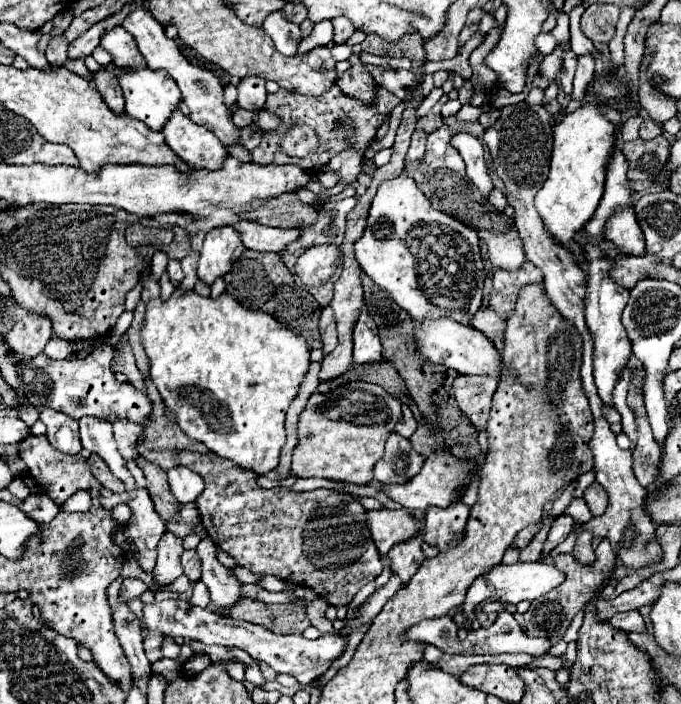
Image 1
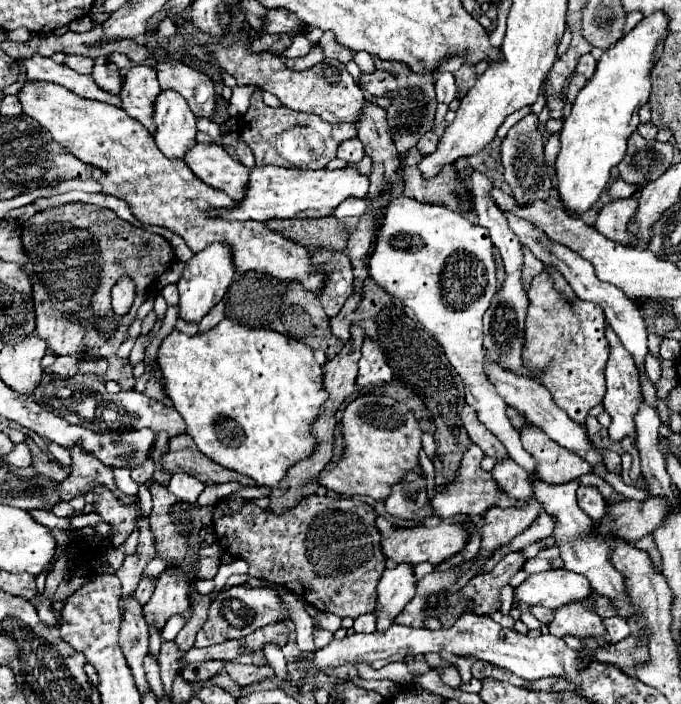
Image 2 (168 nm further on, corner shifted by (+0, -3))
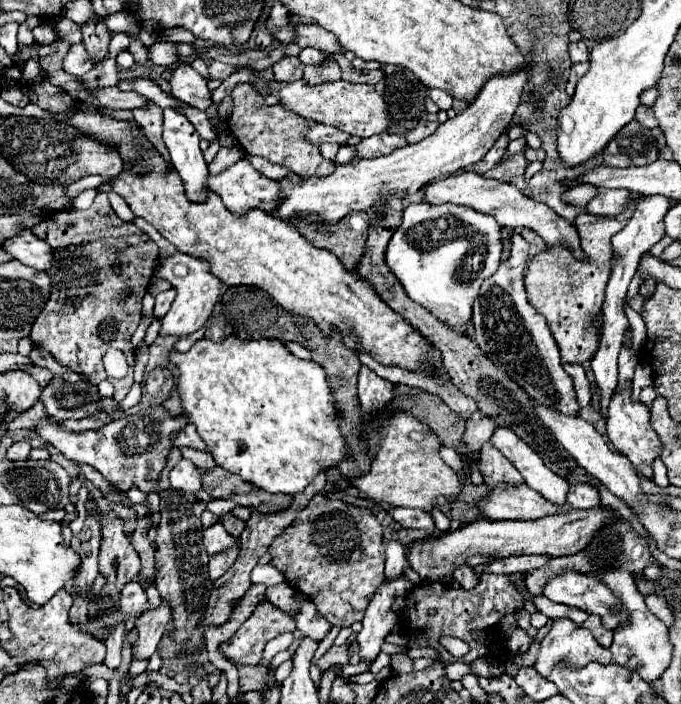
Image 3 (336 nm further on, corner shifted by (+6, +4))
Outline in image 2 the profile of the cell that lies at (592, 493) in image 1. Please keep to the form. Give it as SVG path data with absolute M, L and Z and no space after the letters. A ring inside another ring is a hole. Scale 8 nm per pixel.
M580 486L578 488L578 506L594 520L600 522L606 514L606 500L602 498L596 486Z

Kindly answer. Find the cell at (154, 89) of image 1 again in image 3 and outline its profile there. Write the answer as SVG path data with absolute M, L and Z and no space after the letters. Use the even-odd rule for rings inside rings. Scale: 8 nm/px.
M172 107L164 109L164 143L184 181L188 199L204 203L208 199L208 167L200 151L200 137L192 123Z

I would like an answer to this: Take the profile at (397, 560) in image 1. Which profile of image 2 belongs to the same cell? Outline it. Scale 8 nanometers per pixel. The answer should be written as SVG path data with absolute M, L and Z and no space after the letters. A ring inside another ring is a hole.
M398 564L386 568L378 582L378 606L376 606L376 630L388 630L392 618L404 610L404 606L414 598L414 566Z

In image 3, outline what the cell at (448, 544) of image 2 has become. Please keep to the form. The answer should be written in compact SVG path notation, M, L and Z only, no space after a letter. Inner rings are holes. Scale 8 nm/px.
M596 507L586 511L562 511L554 517L544 517L538 521L488 521L478 519L472 525L464 525L458 531L444 533L436 539L428 539L422 543L416 543L410 547L408 563L410 567L424 579L424 581L440 581L450 583L452 571L460 565L482 565L494 559L512 557L512 555L548 555L548 557L560 557L560 555L574 555L576 551L584 549L592 535L604 525L606 515L616 515L610 507Z

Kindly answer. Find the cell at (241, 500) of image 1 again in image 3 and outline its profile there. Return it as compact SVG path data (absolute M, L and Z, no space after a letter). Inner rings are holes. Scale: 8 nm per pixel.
M316 495L312 503L300 511L296 523L284 531L284 535L272 541L268 553L272 555L272 565L276 565L284 575L290 587L306 595L318 607L320 615L336 627L350 627L356 621L362 621L364 611L370 599L376 595L378 587L384 583L384 529L378 519L368 509L352 507L344 501L332 501L324 495Z

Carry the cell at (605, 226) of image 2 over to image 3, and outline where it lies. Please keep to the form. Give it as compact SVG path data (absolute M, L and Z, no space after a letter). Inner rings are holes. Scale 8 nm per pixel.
M598 189L598 195L588 203L586 211L592 215L614 217L628 205L628 191L624 189Z

